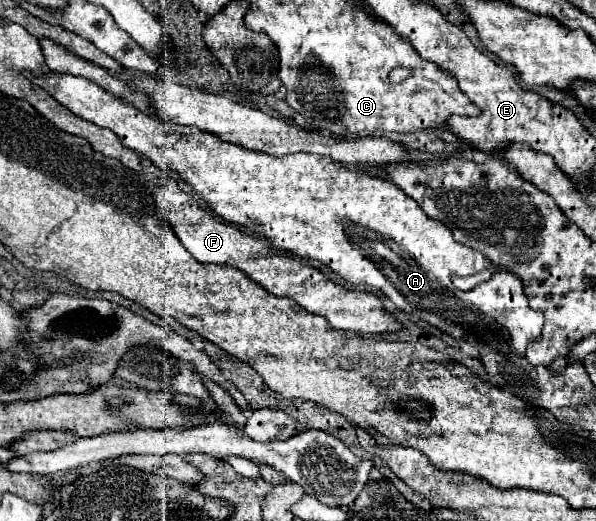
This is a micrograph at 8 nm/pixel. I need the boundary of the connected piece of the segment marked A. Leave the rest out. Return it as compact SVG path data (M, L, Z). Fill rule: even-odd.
M26 71L24 75L34 85L48 91L74 115L92 121L98 127L112 129L118 135L120 143L128 149L146 155L154 165L162 169L176 171L188 185L196 189L196 193L208 203L214 213L218 213L232 225L242 225L262 235L274 249L286 249L300 257L306 255L308 259L318 259L348 283L364 283L382 291L386 299L390 299L400 311L438 327L454 339L476 339L478 345L484 345L488 349L520 355L524 355L526 343L538 339L542 331L542 315L538 315L538 311L530 311L526 295L522 291L522 281L508 271L494 271L492 279L474 287L474 291L458 291L450 281L450 273L472 275L474 271L482 271L486 267L486 259L482 259L482 253L470 251L470 247L462 247L458 241L454 241L446 225L428 219L418 203L414 203L414 199L410 199L394 183L372 177L366 171L340 167L324 155L294 153L272 157L222 143L218 137L206 131L198 131L198 127L182 127L166 123L166 119L158 119L158 115L142 113L132 103L126 103L124 99L104 91L86 77L74 77L54 71L48 71L40 77L34 77L34 73L30 71Z

